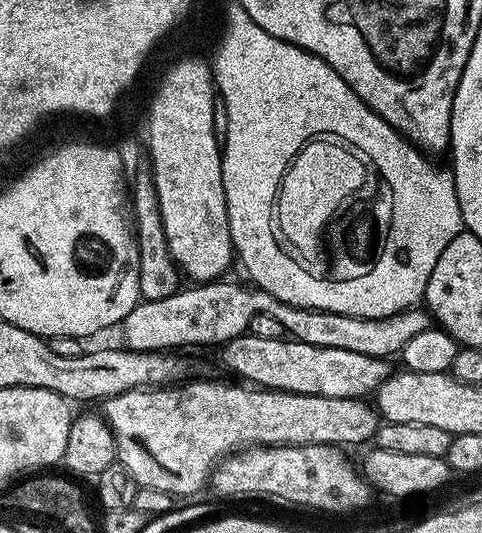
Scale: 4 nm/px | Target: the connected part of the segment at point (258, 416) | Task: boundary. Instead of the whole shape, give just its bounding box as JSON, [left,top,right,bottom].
[103,379,362,498]

